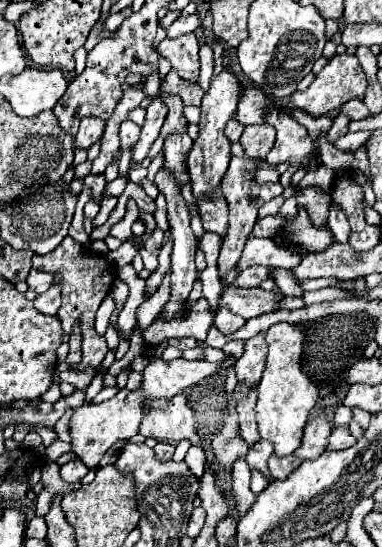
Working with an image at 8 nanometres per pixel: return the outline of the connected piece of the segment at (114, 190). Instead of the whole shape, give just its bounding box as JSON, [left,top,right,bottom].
[103,176,129,198]

